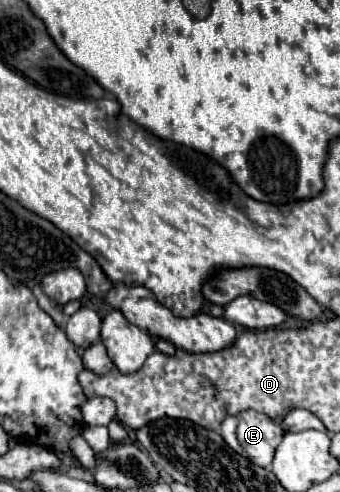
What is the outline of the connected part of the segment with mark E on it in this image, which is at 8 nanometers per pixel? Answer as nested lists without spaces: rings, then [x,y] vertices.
[[[254,410],[226,416],[220,434],[234,452],[262,468],[272,464],[276,446],[284,438],[284,430],[270,416]]]

